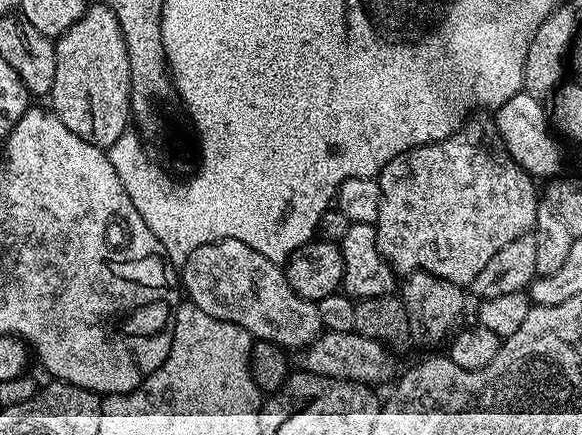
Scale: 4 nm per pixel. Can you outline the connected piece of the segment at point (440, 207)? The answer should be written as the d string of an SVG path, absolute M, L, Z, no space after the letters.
M480 113L475 117L469 118L460 124L450 137L446 137L437 143L427 143L421 147L415 147L409 151L404 151L398 157L394 157L381 169L378 182L380 185L380 208L374 224L376 229L376 244L382 253L382 257L392 267L393 271L401 276L409 275L411 271L425 271L434 277L442 277L451 283L461 285L470 285L474 281L474 277L478 277L478 273L482 273L486 261L490 261L490 257L494 257L494 253L498 253L498 249L510 245L510 241L514 241L518 237L529 234L536 225L536 208L538 200L536 200L536 187L533 176L515 163L510 157L510 153L504 148L504 143L500 139L500 134L496 131L495 122L491 118L488 119L487 114Z

